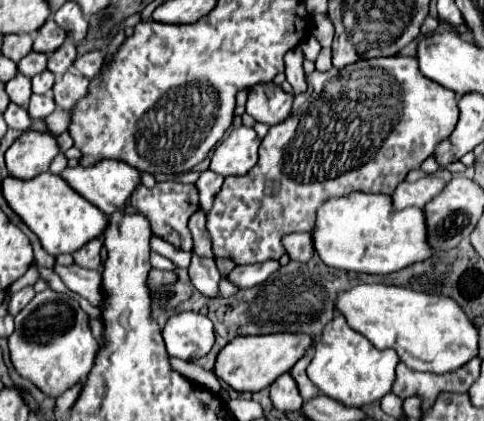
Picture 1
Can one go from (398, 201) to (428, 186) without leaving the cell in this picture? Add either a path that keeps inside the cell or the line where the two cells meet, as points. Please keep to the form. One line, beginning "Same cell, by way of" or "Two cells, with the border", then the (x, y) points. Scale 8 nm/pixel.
Same cell, by way of (430, 188)

